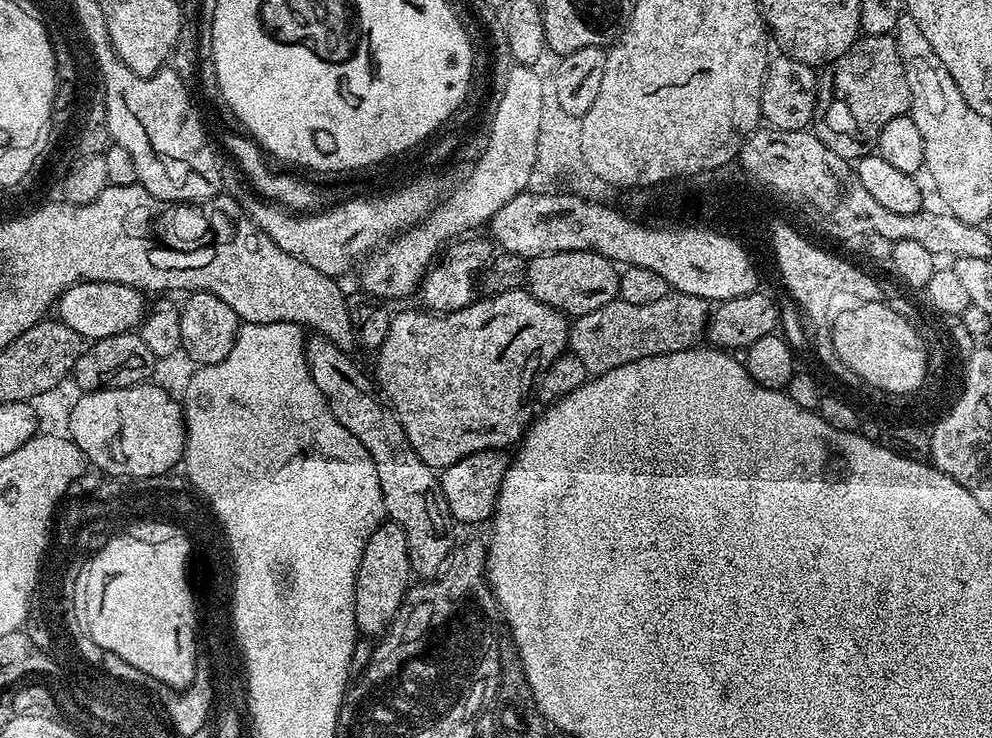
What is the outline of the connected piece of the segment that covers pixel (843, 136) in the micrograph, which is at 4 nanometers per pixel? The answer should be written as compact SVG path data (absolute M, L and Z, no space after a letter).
M864 34L842 58L819 73L814 131L840 159L855 162L875 149L878 134L890 118L909 115L911 107L910 82L906 82L906 70L902 70L902 58L898 58L895 35Z

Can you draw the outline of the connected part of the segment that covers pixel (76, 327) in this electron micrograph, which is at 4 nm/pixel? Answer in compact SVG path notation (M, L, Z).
M86 280L68 288L60 295L58 316L66 326L70 326L70 330L77 332L85 341L91 342L139 329L140 321L146 315L144 300L145 293L139 288L114 282Z

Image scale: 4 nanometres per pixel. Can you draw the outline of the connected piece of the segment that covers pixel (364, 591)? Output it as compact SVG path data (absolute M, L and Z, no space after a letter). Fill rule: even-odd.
M391 522L380 524L378 530L370 534L366 550L362 550L362 562L358 566L356 579L354 614L357 629L365 637L379 638L391 628L393 620L400 612L400 607L404 605L404 596L413 580L410 550L406 546L406 530Z

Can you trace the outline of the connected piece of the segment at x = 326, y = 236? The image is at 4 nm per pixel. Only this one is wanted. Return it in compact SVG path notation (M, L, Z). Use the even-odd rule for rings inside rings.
M399 186L373 200L351 199L315 214L297 214L275 203L265 202L248 190L235 193L234 199L283 252L306 262L306 266L314 266L314 270L322 274L340 278L343 272L350 271L352 267L355 269L365 257L388 244L397 234L427 220L428 214L422 214L420 198L408 200L406 194L395 194L400 194Z

